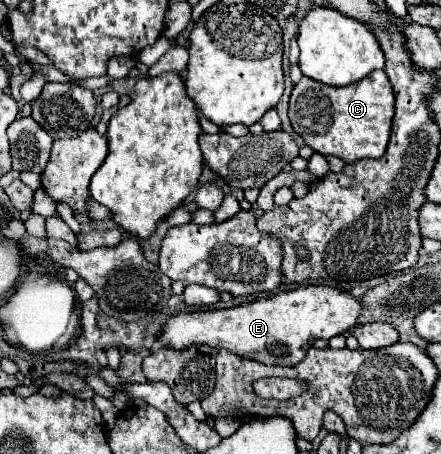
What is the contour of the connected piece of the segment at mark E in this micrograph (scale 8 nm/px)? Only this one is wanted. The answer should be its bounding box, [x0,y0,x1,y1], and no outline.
[159,285,361,367]

